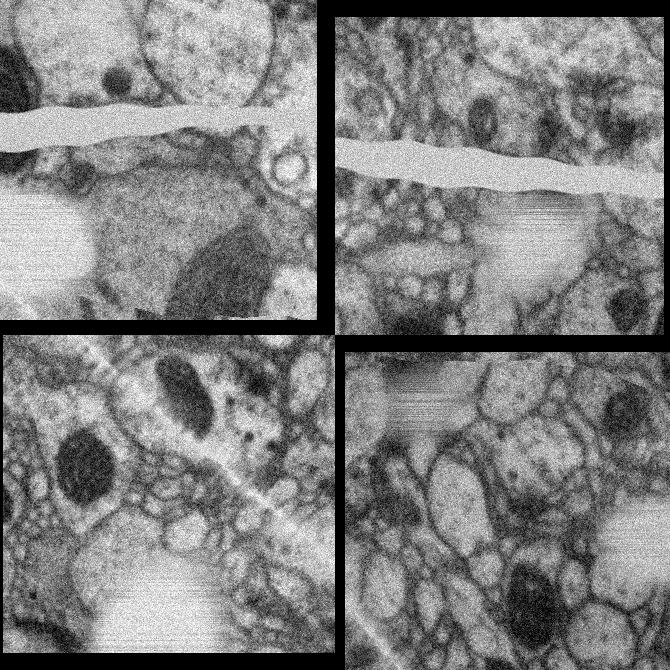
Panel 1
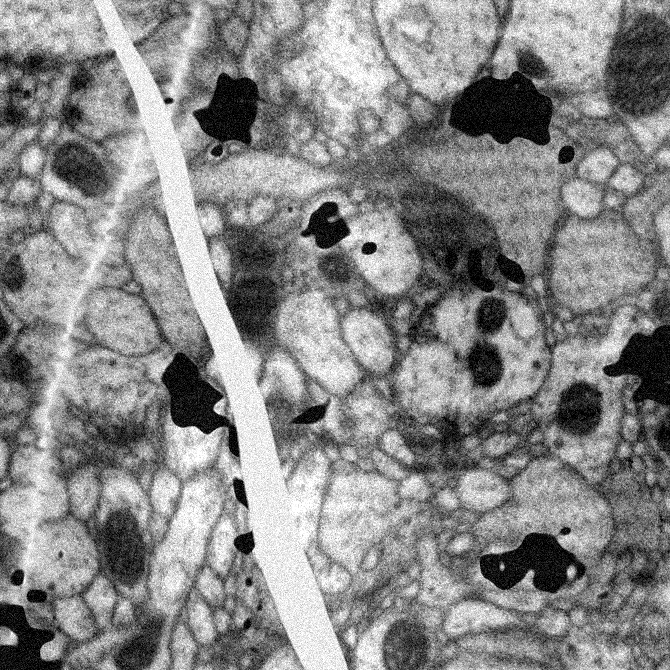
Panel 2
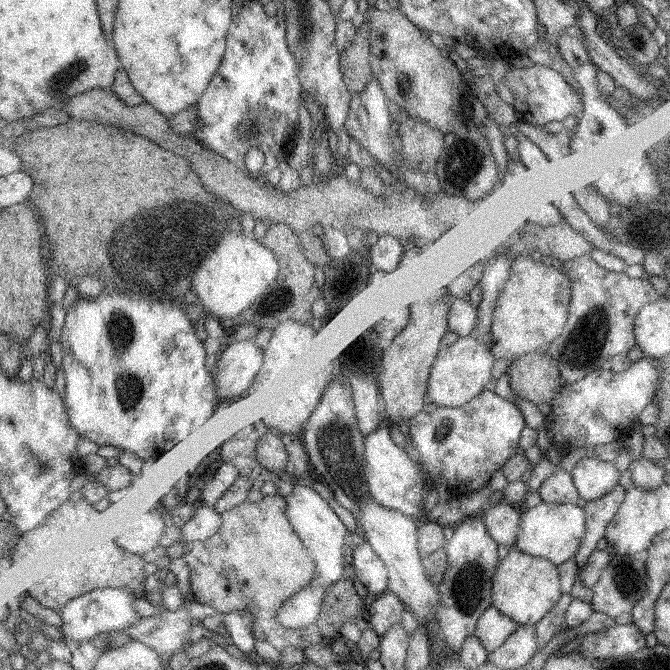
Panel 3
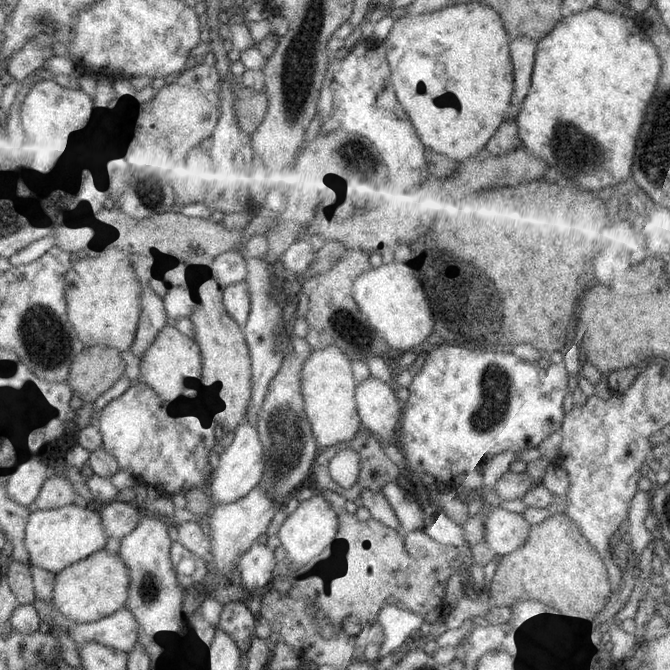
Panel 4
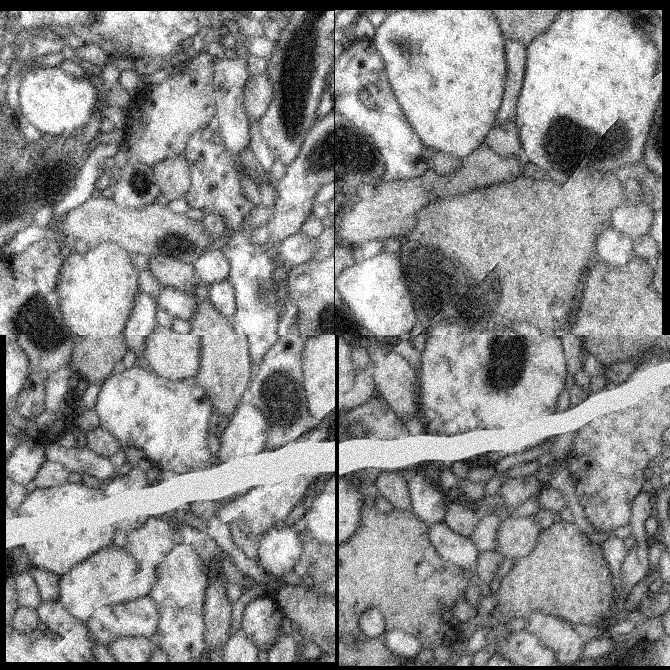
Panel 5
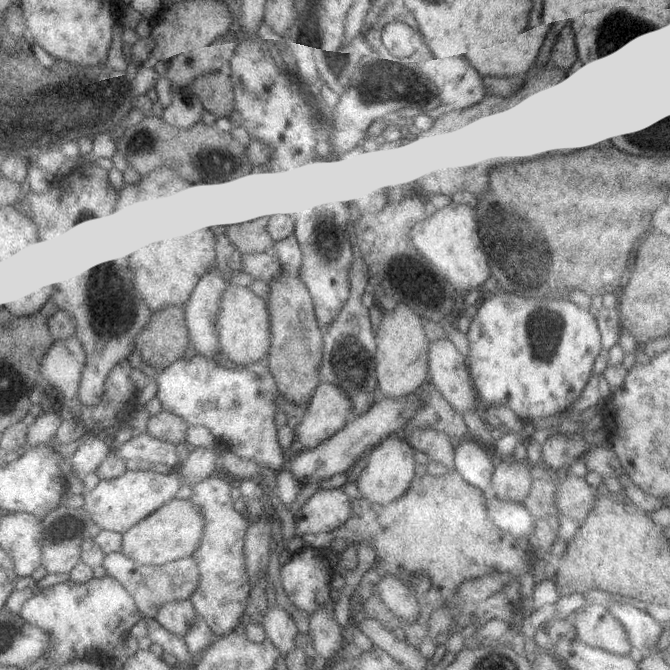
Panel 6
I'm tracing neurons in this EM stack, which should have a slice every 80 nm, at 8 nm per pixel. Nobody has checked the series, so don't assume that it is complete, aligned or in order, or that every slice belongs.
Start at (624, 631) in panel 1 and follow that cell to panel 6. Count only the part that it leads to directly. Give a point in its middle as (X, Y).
(170, 534)

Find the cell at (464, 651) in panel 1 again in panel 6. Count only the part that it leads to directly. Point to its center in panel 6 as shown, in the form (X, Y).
(279, 626)

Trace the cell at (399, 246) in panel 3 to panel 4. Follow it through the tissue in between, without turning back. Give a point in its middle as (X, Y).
(228, 269)

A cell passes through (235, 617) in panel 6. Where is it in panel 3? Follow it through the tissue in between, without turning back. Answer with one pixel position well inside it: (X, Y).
(464, 591)

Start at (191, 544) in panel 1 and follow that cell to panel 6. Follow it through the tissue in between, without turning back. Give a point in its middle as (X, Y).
(575, 498)

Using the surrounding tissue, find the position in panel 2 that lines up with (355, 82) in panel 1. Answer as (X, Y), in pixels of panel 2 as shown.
(306, 26)

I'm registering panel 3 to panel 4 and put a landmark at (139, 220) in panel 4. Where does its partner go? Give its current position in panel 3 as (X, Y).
(470, 197)

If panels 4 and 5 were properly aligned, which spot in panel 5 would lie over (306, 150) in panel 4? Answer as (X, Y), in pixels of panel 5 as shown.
(307, 143)

